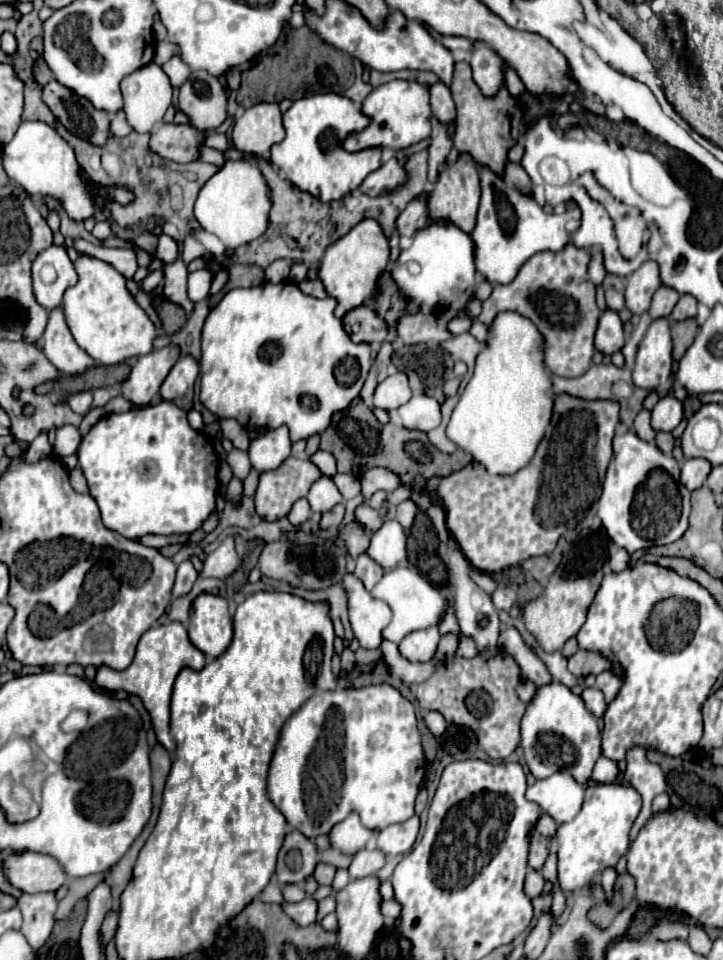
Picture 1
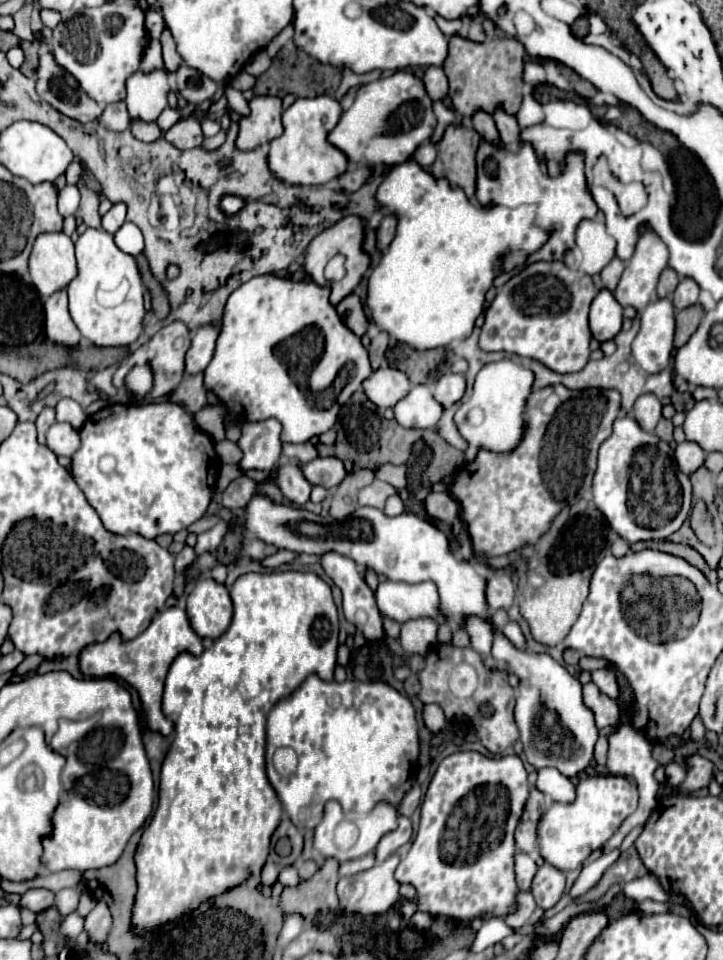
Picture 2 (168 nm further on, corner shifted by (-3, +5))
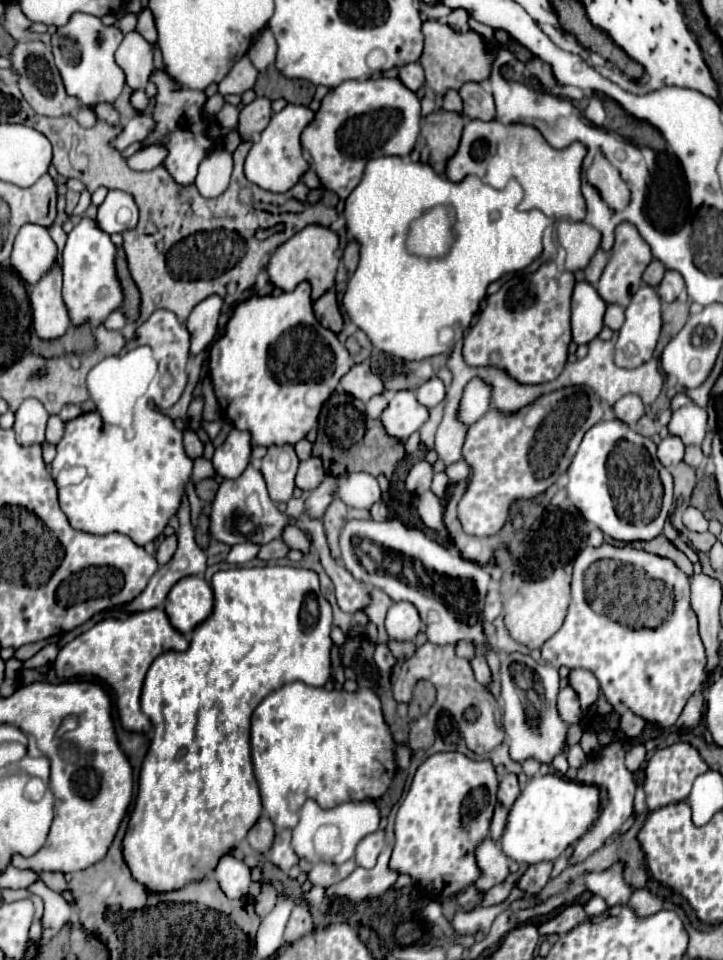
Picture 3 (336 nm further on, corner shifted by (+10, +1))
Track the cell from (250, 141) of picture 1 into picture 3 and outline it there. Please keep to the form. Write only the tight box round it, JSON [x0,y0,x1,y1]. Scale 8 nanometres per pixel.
[238,98,272,136]

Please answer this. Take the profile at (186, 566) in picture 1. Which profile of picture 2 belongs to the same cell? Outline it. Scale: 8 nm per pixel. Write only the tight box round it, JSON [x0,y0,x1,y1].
[175,546,195,574]

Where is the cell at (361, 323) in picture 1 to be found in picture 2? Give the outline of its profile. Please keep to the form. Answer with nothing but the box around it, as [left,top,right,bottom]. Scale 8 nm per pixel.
[337,294,367,336]

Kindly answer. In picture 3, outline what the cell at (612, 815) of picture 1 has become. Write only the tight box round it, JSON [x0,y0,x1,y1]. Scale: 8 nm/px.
[500,774,602,862]

